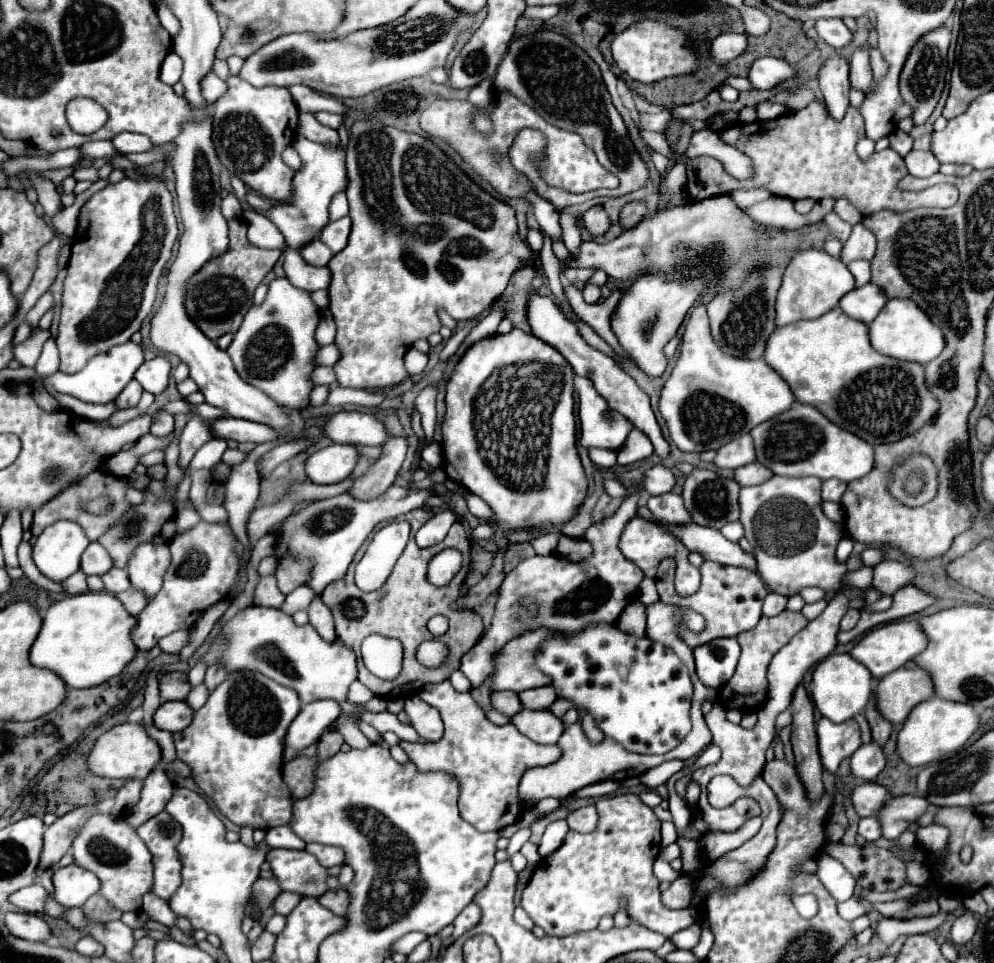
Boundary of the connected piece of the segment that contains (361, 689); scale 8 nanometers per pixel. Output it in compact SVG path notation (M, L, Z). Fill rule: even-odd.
M353 681L351 683L351 689L349 689L349 697L347 699L351 699L355 705L357 703L367 703L371 697L373 697L373 693L365 685L361 685L359 681Z

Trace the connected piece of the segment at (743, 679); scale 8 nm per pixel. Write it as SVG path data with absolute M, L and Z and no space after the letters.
M783 611L777 617L761 617L761 621L757 623L757 627L741 633L737 637L739 645L741 645L741 657L739 657L739 665L735 675L727 681L727 685L723 685L717 693L717 699L721 701L723 707L727 709L737 709L741 713L755 713L765 705L767 699L767 667L773 659L773 655L791 641L791 637L795 633L799 633L801 629L807 627L807 619L801 613L793 613L793 611Z

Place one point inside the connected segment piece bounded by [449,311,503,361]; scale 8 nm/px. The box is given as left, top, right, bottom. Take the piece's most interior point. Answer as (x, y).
(487, 325)

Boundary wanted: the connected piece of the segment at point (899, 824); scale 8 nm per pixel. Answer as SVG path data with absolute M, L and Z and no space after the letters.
M891 797L877 817L883 825L883 837L891 841L899 839L899 835L907 831L911 823L915 823L927 811L927 807L929 801L925 797Z

